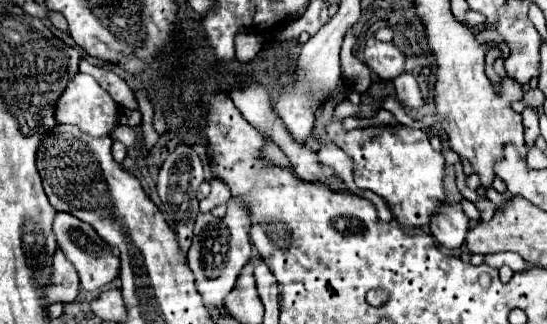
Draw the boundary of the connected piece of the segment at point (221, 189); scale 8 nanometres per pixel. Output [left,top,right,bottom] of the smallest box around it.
[201,180,231,212]

